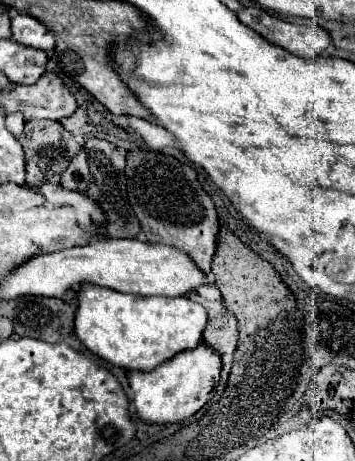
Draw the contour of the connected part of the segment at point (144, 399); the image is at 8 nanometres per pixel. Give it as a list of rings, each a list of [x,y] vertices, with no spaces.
[[[203,343],[197,349],[175,355],[149,373],[131,371],[129,385],[133,391],[137,417],[149,425],[169,425],[195,415],[213,397],[215,379],[219,379],[219,373],[221,357]]]

